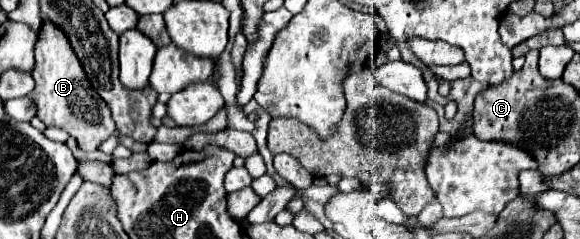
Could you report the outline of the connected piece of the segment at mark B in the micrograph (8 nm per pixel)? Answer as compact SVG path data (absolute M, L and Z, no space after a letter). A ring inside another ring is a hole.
M43 21L39 31L39 41L35 45L35 69L33 69L35 89L29 93L29 99L37 105L37 117L47 127L59 127L77 139L81 151L97 149L105 139L115 133L115 123L107 103L93 91L89 85L81 61L71 51L67 35L51 21Z

